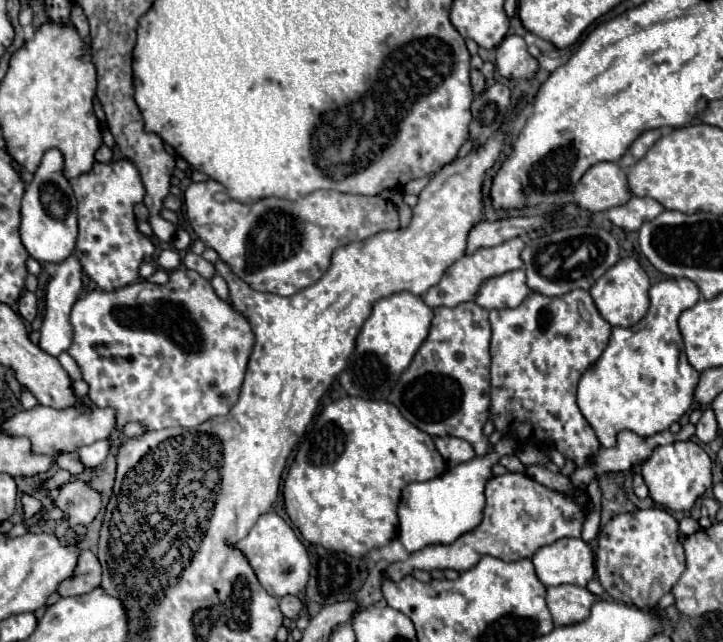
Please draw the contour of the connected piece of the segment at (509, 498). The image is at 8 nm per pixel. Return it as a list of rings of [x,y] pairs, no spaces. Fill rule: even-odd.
[[[503,474],[503,476],[493,476],[487,486],[485,486],[485,512],[483,512],[483,522],[457,538],[453,544],[447,546],[427,546],[419,552],[413,552],[409,560],[405,562],[395,562],[387,570],[387,578],[391,580],[401,580],[403,576],[411,574],[411,570],[469,570],[473,568],[481,556],[489,554],[501,560],[523,560],[531,558],[541,546],[553,544],[555,540],[561,538],[581,538],[581,528],[583,522],[587,520],[587,504],[585,502],[575,502],[565,492],[549,490],[547,486],[535,482],[527,474]]]

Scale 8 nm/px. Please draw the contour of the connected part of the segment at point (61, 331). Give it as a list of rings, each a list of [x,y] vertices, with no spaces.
[[[71,254],[69,258],[65,258],[63,262],[57,264],[57,270],[55,270],[55,274],[49,282],[51,284],[47,284],[47,294],[45,294],[45,312],[47,314],[43,318],[39,346],[51,356],[59,356],[61,352],[65,352],[71,346],[71,338],[73,338],[73,330],[71,330],[71,324],[69,324],[69,312],[71,312],[71,306],[75,304],[75,300],[77,300],[77,296],[83,288],[81,262]]]

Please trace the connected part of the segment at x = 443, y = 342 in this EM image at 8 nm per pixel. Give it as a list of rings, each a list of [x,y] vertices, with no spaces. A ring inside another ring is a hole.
[[[463,302],[453,308],[435,308],[427,340],[421,344],[411,366],[399,376],[387,398],[413,426],[429,436],[457,436],[467,440],[477,458],[483,458],[493,448],[483,434],[491,404],[491,384],[487,382],[491,366],[489,340],[489,312],[475,302]]]

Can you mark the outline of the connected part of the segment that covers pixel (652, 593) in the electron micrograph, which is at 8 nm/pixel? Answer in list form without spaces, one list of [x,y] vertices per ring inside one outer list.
[[[651,508],[651,510],[635,510],[635,512],[625,512],[615,518],[611,518],[599,532],[599,542],[597,542],[597,578],[603,584],[605,592],[629,606],[637,608],[647,608],[647,606],[657,606],[663,594],[667,594],[679,576],[685,570],[685,552],[683,552],[683,538],[681,530],[677,526],[677,520],[665,510],[665,508]]]

